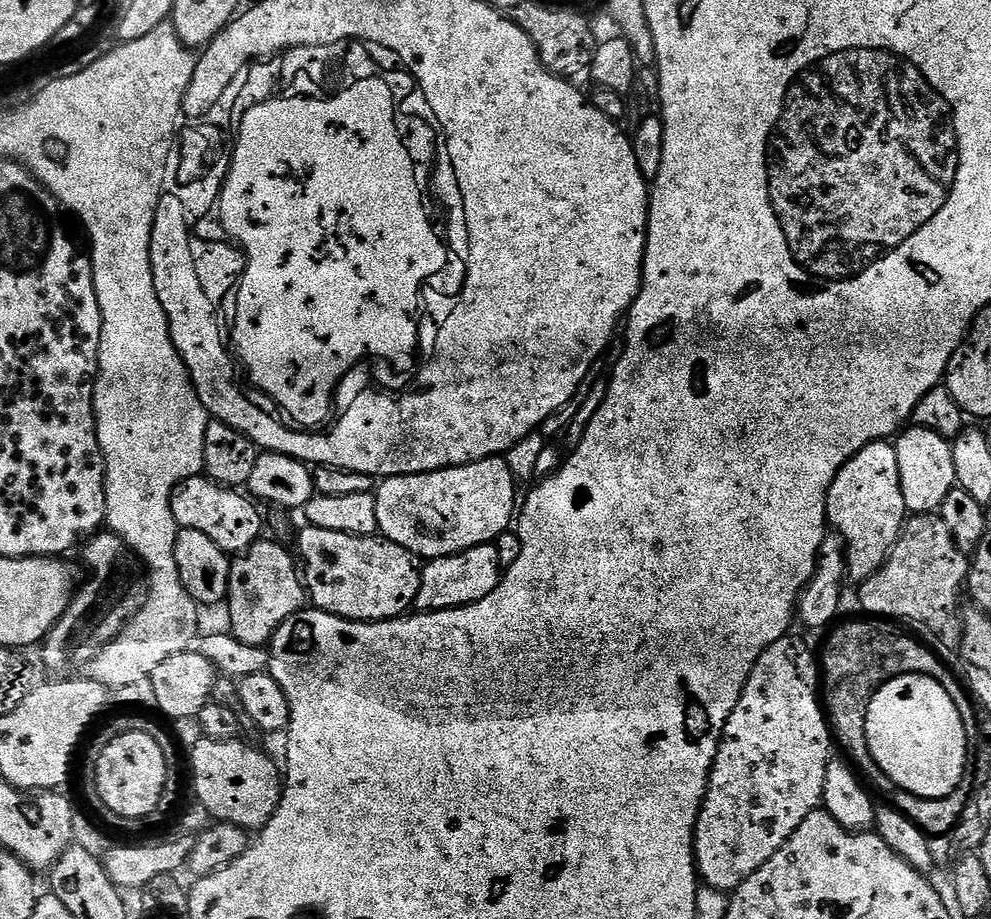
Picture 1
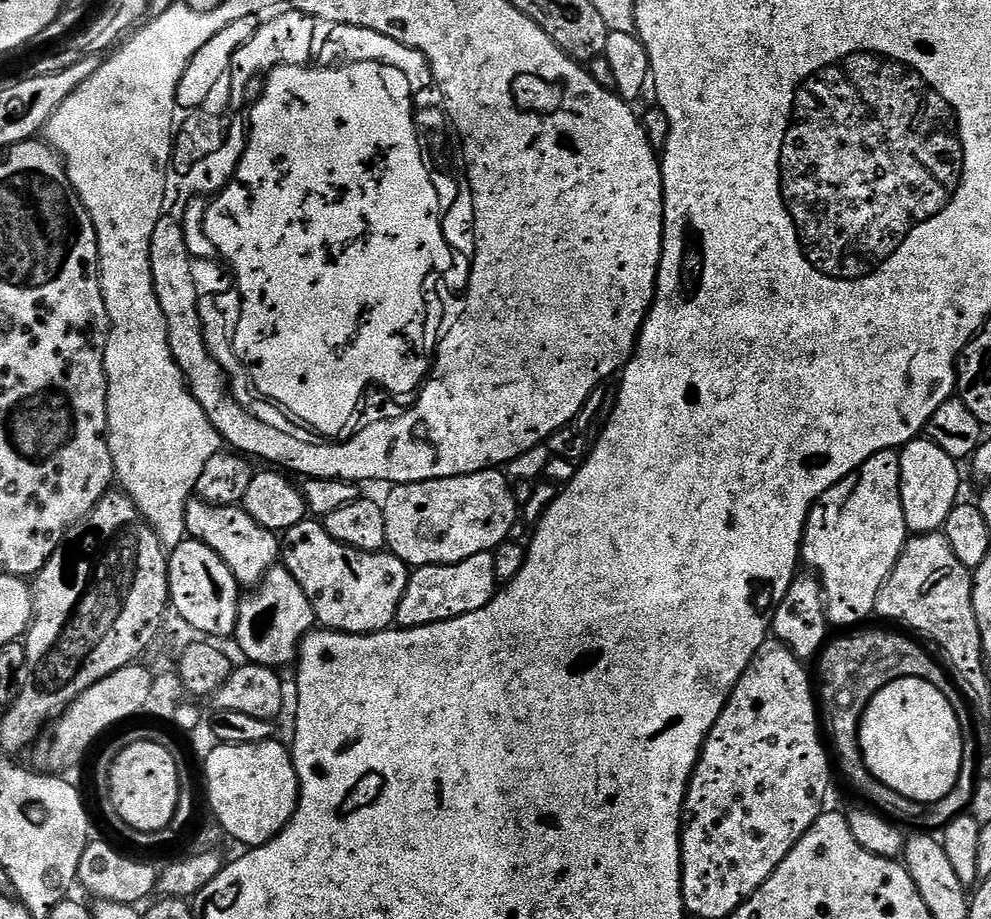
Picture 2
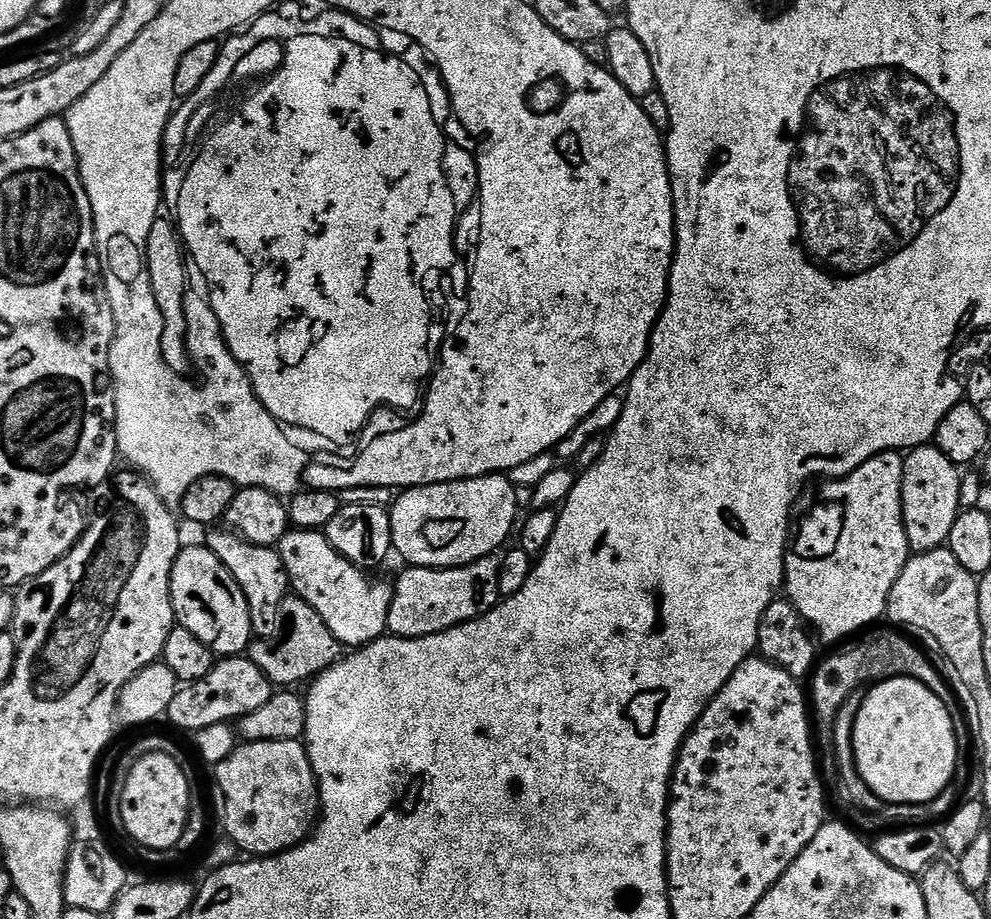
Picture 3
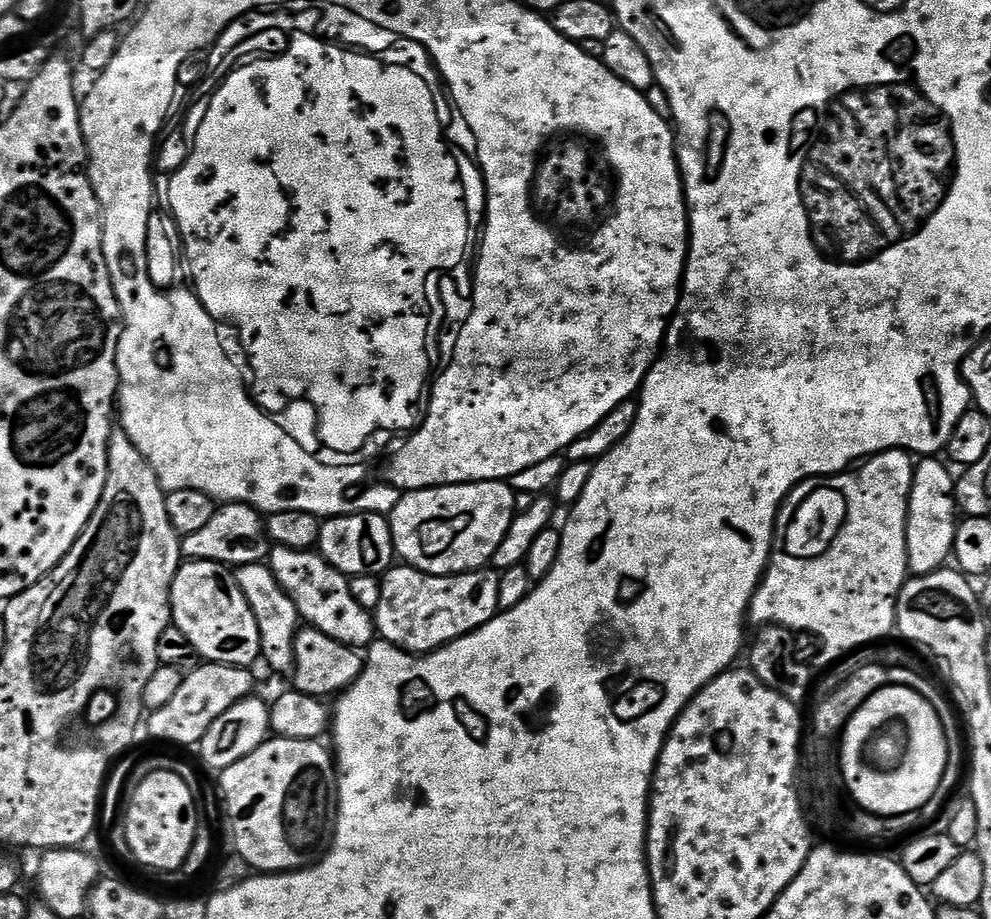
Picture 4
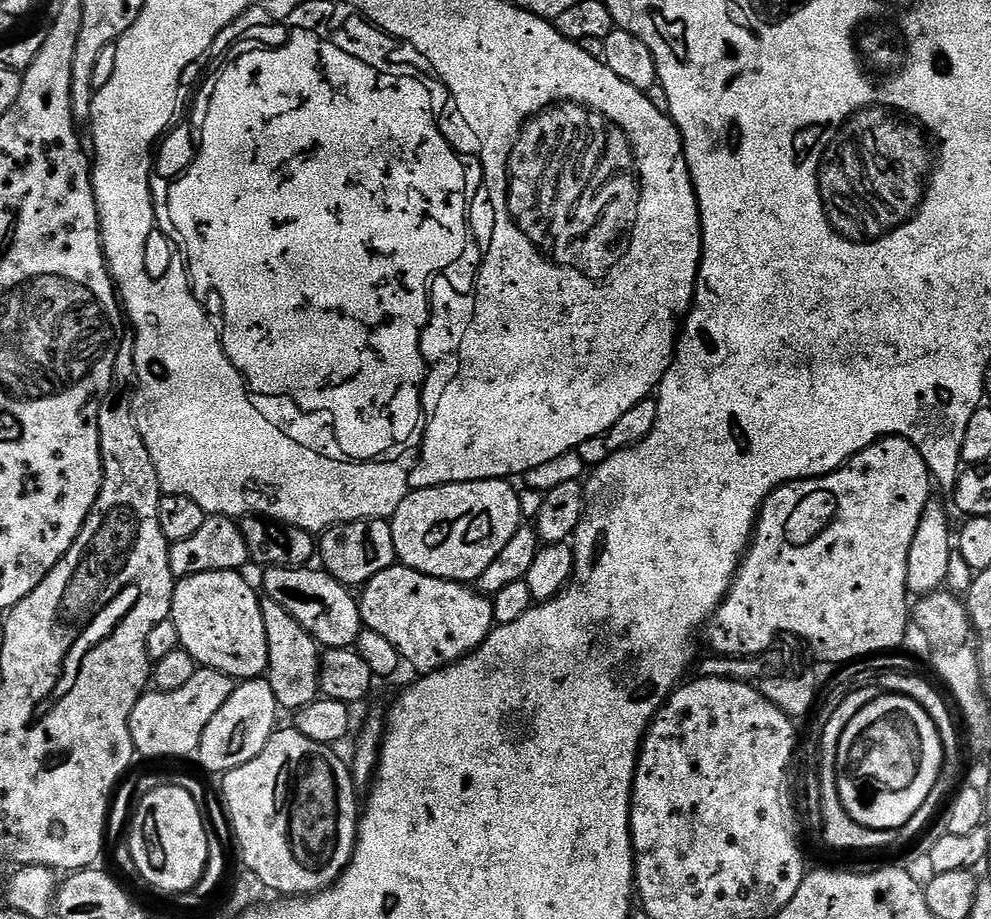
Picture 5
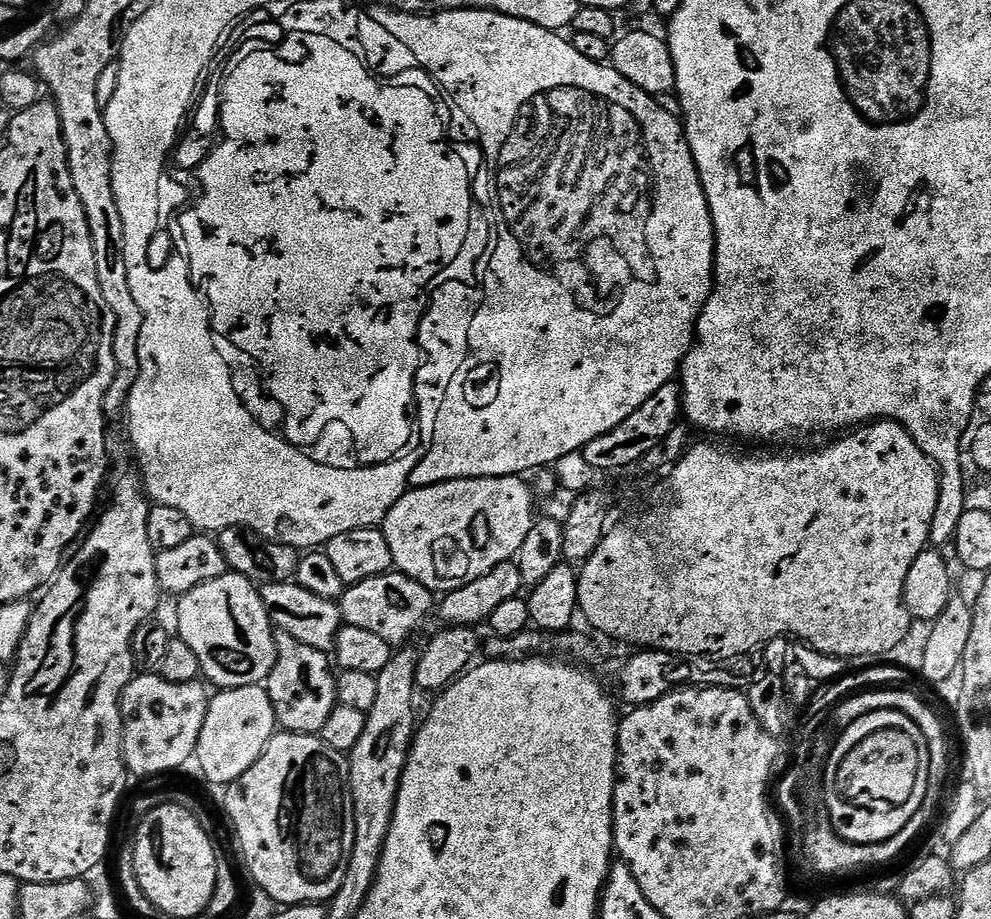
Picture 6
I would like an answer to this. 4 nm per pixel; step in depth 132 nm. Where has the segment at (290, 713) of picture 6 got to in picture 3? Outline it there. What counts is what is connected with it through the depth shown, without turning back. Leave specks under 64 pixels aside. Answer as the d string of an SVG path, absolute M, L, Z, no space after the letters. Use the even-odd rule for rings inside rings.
M212 530L206 540L206 546L214 554L214 558L218 558L218 562L222 562L222 566L226 566L226 570L230 570L230 574L234 578L234 582L238 582L238 586L242 590L242 594L248 603L250 610L250 622L252 623L253 633L260 638L268 638L277 631L278 621L280 619L280 604L289 595L290 585L288 575L284 573L284 563L276 548L263 548L262 546L254 546L248 544L244 539L231 530L223 530L224 532L216 532L220 530Z

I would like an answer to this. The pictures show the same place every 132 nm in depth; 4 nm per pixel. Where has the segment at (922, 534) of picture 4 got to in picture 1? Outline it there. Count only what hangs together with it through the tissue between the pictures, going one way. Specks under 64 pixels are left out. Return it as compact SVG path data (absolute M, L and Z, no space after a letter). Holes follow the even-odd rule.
M908 426L895 437L894 447L898 454L898 474L905 509L912 514L939 513L942 502L946 502L946 494L957 487L951 443L934 434L934 430Z

